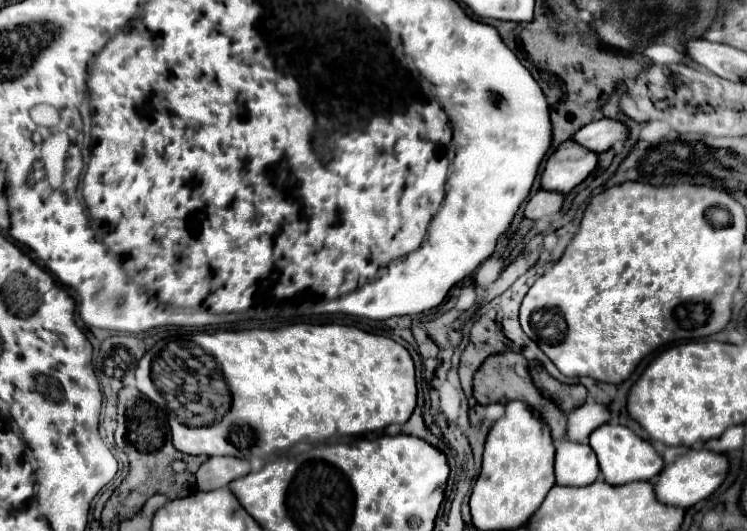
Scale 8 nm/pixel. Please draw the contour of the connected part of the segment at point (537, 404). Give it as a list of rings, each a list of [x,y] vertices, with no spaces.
[[[501,352],[495,356],[489,356],[481,370],[475,372],[475,380],[473,380],[473,396],[477,398],[479,404],[507,404],[511,400],[521,400],[525,404],[529,404],[533,410],[537,410],[543,420],[549,424],[551,434],[555,440],[561,440],[567,432],[567,414],[563,410],[559,410],[551,400],[543,398],[543,394],[535,388],[535,384],[531,382],[529,370],[527,370],[527,360],[523,358],[523,354],[517,352]]]

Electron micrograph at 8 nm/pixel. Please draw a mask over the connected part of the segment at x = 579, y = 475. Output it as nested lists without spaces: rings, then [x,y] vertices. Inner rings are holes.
[[[563,440],[555,454],[555,478],[565,486],[587,486],[599,476],[599,464],[589,444]]]

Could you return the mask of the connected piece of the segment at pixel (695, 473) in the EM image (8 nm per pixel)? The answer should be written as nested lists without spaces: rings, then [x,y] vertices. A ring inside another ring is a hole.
[[[707,448],[701,450],[689,450],[687,454],[679,456],[673,464],[665,466],[663,472],[653,480],[655,482],[655,494],[659,502],[667,506],[681,506],[691,508],[693,504],[709,498],[727,478],[729,474],[729,458],[719,452],[711,452]]]

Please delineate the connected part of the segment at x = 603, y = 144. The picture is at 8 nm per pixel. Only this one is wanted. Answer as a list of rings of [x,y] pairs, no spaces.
[[[603,118],[599,122],[591,122],[575,134],[575,142],[585,146],[591,152],[605,152],[615,142],[623,142],[627,138],[627,128],[621,122]]]

